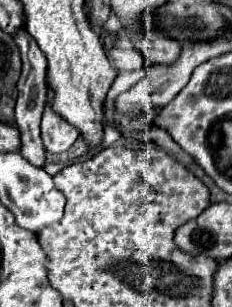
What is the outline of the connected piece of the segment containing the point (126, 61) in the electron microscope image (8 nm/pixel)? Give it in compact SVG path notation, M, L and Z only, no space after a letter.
M109 46L109 48L105 48L105 52L107 52L107 56L111 58L111 62L113 62L113 66L117 68L117 70L141 70L143 66L147 66L145 64L145 58L141 56L141 50L139 48L129 48L129 50L123 50L123 48L113 48L113 46Z

